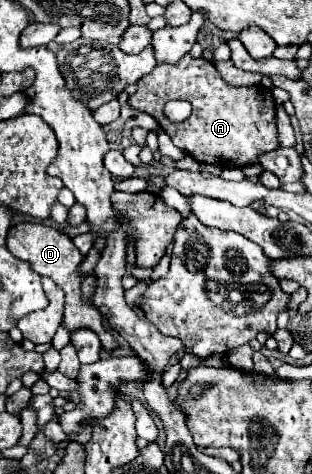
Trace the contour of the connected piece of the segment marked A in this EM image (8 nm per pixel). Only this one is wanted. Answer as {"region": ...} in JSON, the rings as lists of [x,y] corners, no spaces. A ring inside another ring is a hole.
{"region":[[[186,54],[178,64],[160,64],[156,66],[148,76],[144,76],[142,80],[138,80],[138,90],[134,96],[128,98],[130,108],[136,108],[140,112],[150,114],[160,128],[172,138],[174,146],[182,148],[184,152],[188,152],[192,158],[196,158],[198,162],[208,162],[208,164],[216,164],[222,168],[236,168],[236,166],[248,166],[258,162],[258,154],[260,152],[270,152],[274,148],[278,148],[278,136],[276,136],[276,116],[274,116],[274,98],[272,98],[272,90],[264,88],[264,86],[230,86],[222,80],[222,76],[218,74],[218,70],[214,68],[212,62],[198,58],[194,60],[190,54]],[[168,100],[188,100],[192,104],[192,114],[188,116],[188,120],[184,120],[182,124],[174,124],[170,120],[166,120],[164,116],[164,104]]]}

